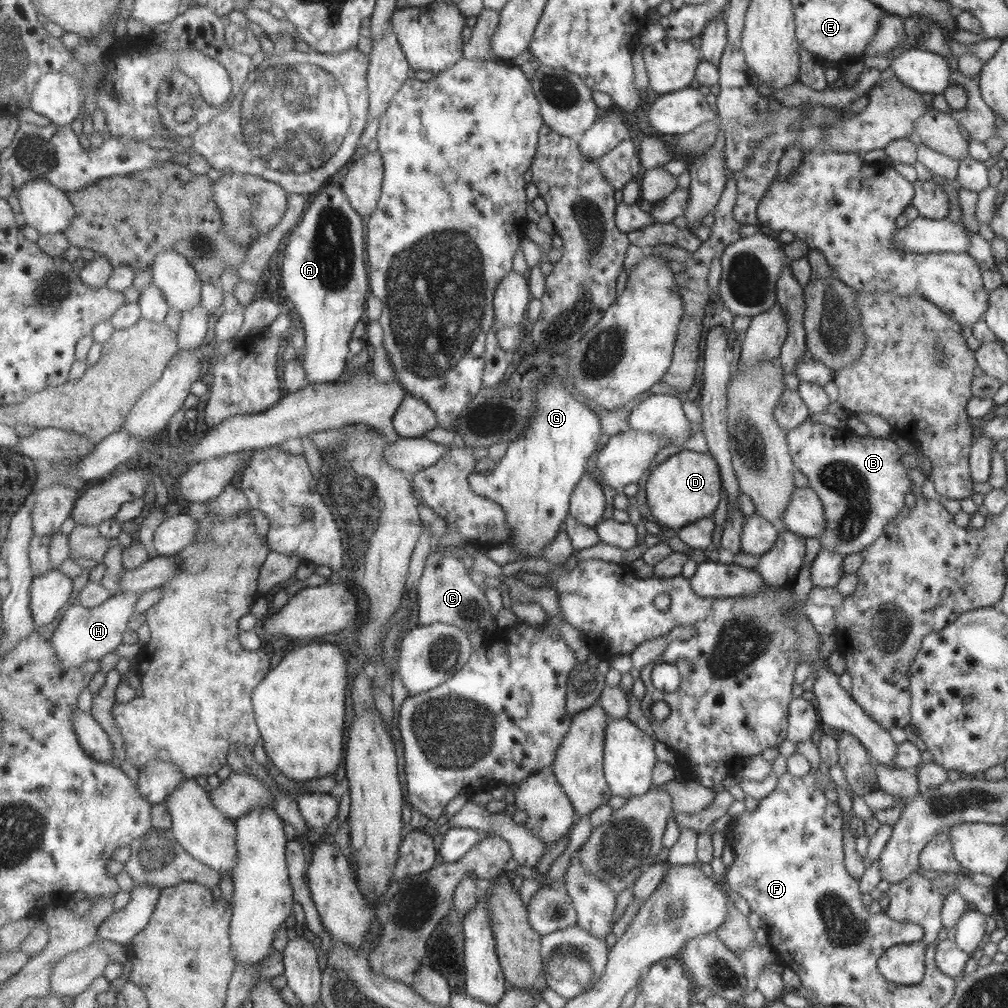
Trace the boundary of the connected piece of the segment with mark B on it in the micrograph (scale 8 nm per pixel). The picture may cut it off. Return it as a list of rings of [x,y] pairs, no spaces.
[[[808,418],[786,433],[786,441],[794,467],[807,478],[807,487],[816,492],[822,502],[821,514],[825,518],[826,528],[822,528],[822,534],[817,538],[820,549],[843,556],[860,553],[883,532],[883,527],[897,516],[897,512],[904,507],[905,492],[910,492],[913,488],[905,465],[899,461],[903,453],[892,436],[877,438],[867,435],[862,438],[847,427],[829,427],[810,422]]]

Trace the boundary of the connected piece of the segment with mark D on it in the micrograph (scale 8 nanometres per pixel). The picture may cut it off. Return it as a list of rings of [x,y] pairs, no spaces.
[[[675,451],[673,455],[669,455],[658,464],[652,465],[649,469],[649,473],[649,478],[647,479],[647,483],[645,483],[646,503],[648,504],[657,525],[670,535],[673,535],[676,530],[691,522],[699,521],[703,516],[711,515],[717,506],[717,502],[719,502],[719,494],[721,494],[722,491],[722,482],[717,463],[710,455],[709,451]]]

